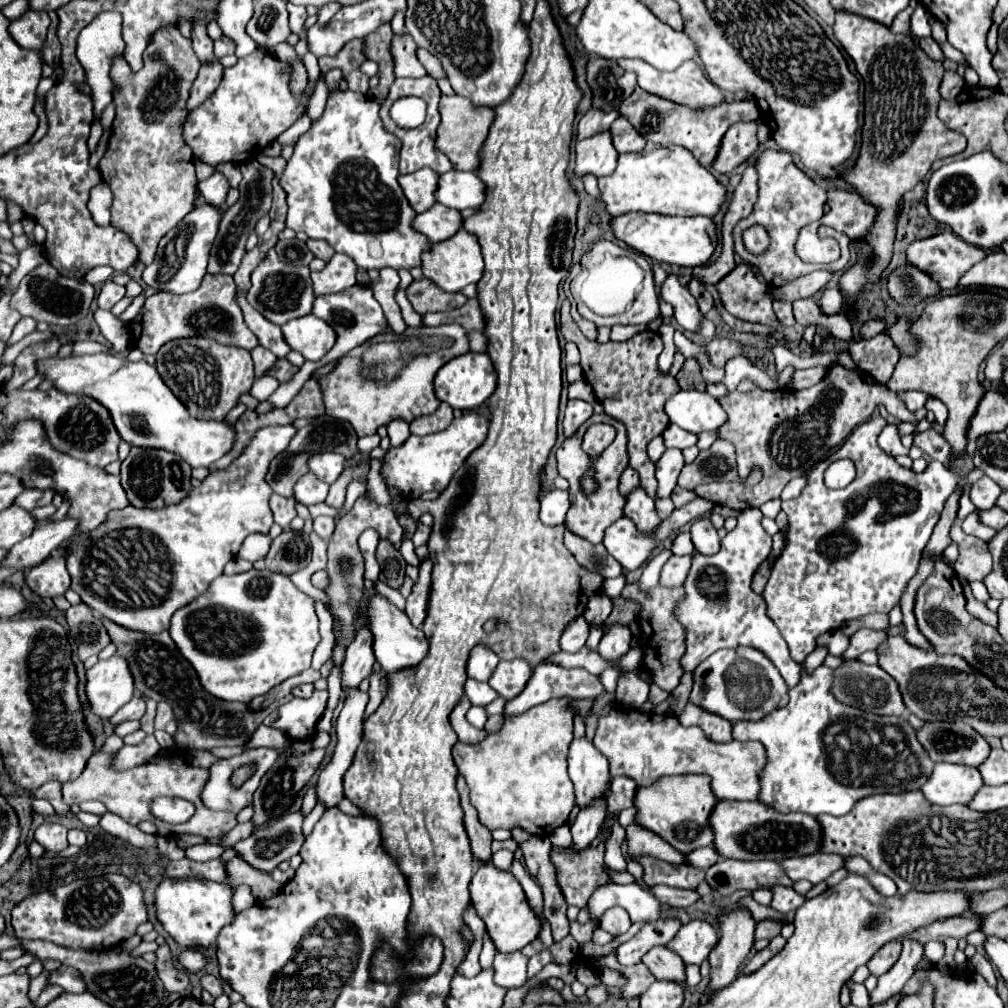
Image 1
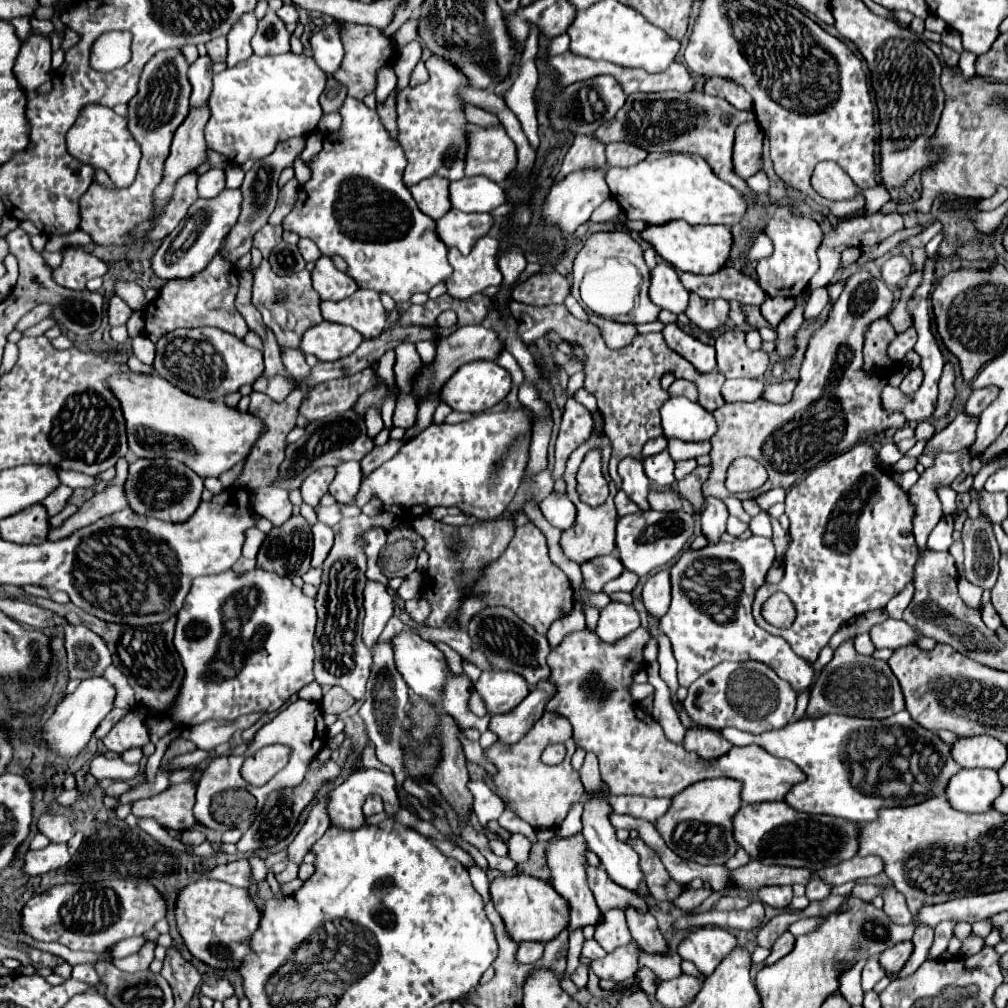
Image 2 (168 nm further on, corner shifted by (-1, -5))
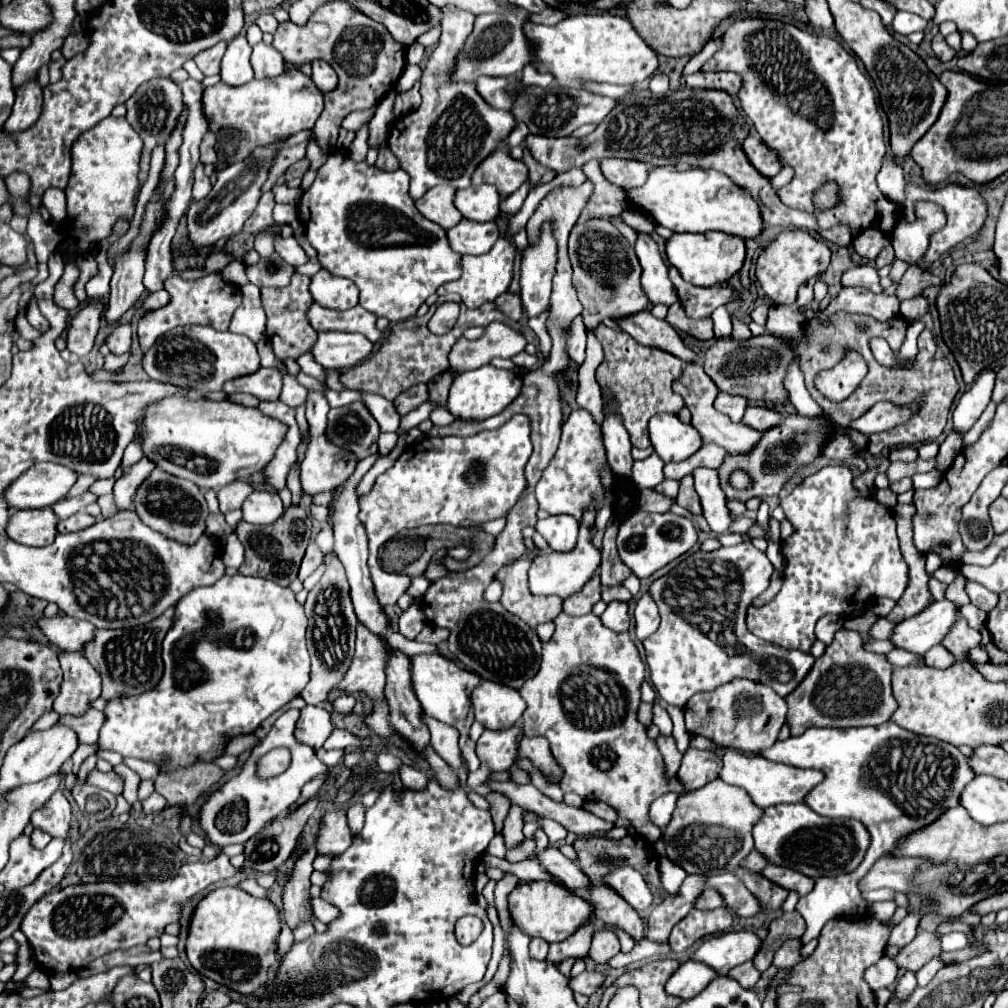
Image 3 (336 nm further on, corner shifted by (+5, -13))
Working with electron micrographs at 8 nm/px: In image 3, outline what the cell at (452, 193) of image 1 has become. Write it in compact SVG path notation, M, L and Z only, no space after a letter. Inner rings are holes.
M478 185L458 189L454 195L456 209L472 221L494 221L500 211L500 195L494 185Z

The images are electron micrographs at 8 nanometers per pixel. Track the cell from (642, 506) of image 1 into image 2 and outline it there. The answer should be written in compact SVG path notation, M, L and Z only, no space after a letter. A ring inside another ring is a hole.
M624 457L618 463L618 473L622 477L622 489L626 491L626 495L636 501L640 505L640 509L648 509L648 501L646 495L650 491L650 479L644 475L642 469L642 461L636 457Z

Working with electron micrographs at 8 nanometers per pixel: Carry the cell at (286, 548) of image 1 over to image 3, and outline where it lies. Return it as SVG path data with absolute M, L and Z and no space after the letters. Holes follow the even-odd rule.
M290 507L284 511L284 515L268 527L260 527L260 525L250 525L250 523L240 523L236 527L236 533L240 537L240 541L246 547L246 561L240 567L242 575L254 575L254 577L262 577L262 579L270 579L282 587L288 587L296 577L298 577L298 569L304 557L304 551L310 543L310 517L306 515L306 511L302 507Z

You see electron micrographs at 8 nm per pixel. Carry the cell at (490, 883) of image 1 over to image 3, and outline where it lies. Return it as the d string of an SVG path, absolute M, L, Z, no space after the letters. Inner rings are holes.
M532 881L532 883L520 883L510 895L508 895L508 909L514 925L526 933L528 937L540 937L548 943L564 941L586 917L592 917L592 905L582 901L580 897L574 897L566 887L552 883L552 881Z

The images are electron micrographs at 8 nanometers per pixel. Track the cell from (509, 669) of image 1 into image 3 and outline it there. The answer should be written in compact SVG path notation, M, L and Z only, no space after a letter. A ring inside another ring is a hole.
M482 679L472 691L472 707L476 721L486 729L508 729L520 721L526 705L516 689Z

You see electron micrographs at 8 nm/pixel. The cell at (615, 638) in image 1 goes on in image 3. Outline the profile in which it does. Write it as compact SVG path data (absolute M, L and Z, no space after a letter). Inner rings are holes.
M612 601L608 603L606 611L602 613L602 625L616 631L616 633L626 633L630 627L630 615L628 615L628 603L622 601Z

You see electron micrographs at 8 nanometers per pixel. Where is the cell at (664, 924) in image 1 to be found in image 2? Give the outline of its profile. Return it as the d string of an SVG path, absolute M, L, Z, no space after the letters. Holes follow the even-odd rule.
M632 941L630 945L608 953L604 959L592 961L590 967L598 979L608 979L616 983L626 981L638 971L638 945Z

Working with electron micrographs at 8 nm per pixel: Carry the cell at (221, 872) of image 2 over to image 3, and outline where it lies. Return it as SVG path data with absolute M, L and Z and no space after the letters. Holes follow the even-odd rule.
M250 877L250 879L246 879L246 881L240 881L238 887L240 887L242 891L254 895L254 897L264 897L264 895L266 895L266 889L262 889L262 887L256 883L254 877Z

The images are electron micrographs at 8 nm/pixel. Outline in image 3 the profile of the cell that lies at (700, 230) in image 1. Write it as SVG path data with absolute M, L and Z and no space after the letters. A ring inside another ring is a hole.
M708 231L708 233L674 233L666 241L666 257L668 263L674 265L684 281L690 281L692 285L700 287L712 287L716 283L726 281L734 273L740 271L744 263L744 239L738 239L734 235Z

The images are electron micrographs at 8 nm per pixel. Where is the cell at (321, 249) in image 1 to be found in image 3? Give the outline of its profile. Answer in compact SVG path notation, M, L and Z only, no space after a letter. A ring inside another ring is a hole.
M288 237L288 239L278 239L276 241L276 253L280 253L280 257L294 265L294 267L300 267L304 263L308 263L308 255L302 251L302 247L296 243L294 237Z

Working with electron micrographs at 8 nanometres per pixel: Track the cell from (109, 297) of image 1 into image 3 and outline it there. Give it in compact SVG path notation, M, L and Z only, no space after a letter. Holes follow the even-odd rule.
M116 325L114 331L106 337L106 345L112 353L126 353L130 349L130 337L132 337L132 327L126 325Z

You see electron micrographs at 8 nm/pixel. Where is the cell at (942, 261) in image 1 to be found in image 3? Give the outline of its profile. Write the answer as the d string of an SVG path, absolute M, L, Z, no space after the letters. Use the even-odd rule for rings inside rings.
M860 265L860 267L852 267L850 271L846 271L842 275L842 285L862 285L874 293L882 293L882 285L880 285L880 275L876 271L876 267L872 265Z

